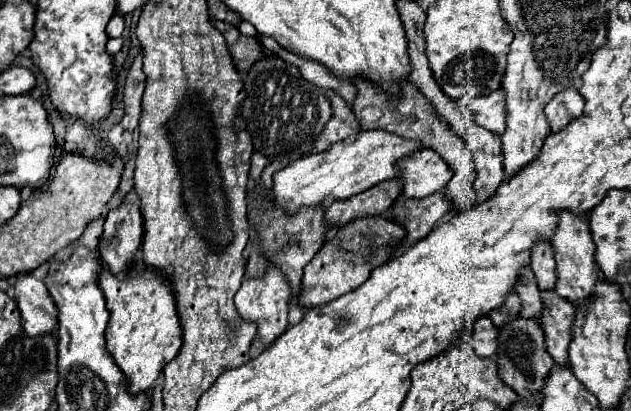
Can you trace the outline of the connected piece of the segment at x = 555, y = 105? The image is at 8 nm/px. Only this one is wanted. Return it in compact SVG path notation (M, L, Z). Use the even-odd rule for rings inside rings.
M568 88L568 90L556 94L544 110L552 132L560 132L572 120L576 120L584 110L584 102L586 100L580 96L580 92L576 88Z

